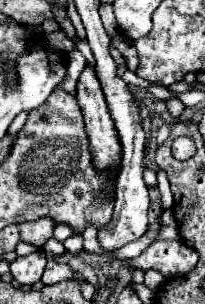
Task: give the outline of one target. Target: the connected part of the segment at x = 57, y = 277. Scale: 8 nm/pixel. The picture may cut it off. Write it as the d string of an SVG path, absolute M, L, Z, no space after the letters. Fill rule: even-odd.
M50 258L50 260L48 260L46 270L44 270L44 276L42 276L42 282L44 282L44 284L56 284L56 282L60 282L60 280L70 280L70 278L84 280L80 274L72 272L68 264L56 262L54 258Z

